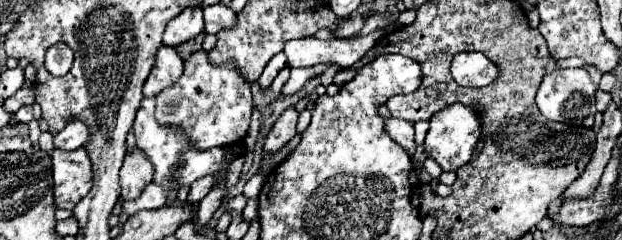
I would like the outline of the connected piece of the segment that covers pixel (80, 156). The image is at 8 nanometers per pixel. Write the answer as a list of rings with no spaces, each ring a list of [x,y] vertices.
[[[79,147],[75,151],[53,149],[53,181],[57,209],[73,209],[93,185],[93,169],[89,153]]]

